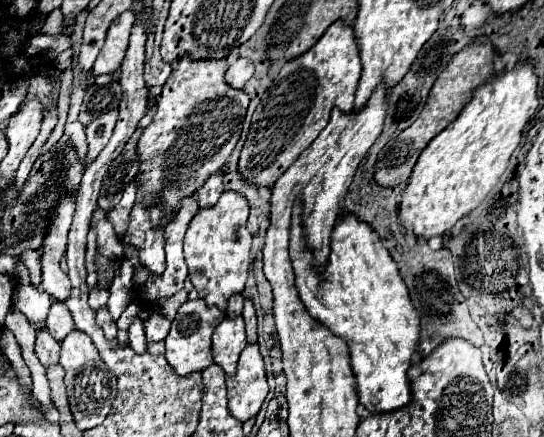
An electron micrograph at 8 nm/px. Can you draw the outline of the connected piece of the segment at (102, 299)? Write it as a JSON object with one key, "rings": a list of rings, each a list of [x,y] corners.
{"rings":[[[92,288],[90,290],[90,308],[94,312],[98,312],[100,308],[106,308],[108,306],[108,296],[110,296],[110,292],[106,288]]]}

